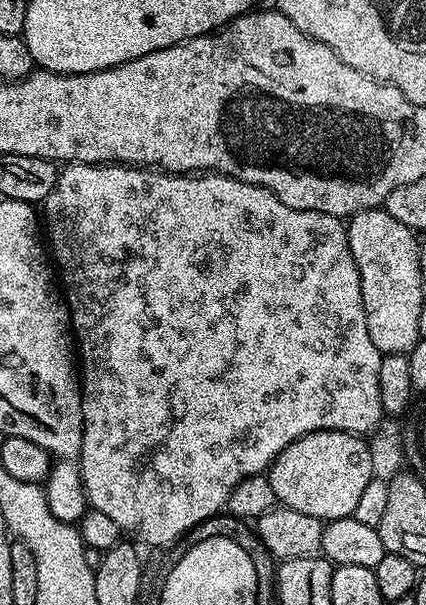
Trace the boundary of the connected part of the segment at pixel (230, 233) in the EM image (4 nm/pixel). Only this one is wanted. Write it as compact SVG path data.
M69 163L59 169L56 177L54 190L42 202L42 220L48 223L46 228L46 240L50 245L50 256L54 261L55 271L58 273L59 283L62 285L62 296L68 306L68 315L72 321L74 344L78 349L78 364L82 369L80 381L80 401L82 402L82 414L84 415L84 437L82 438L82 450L80 451L80 480L84 484L84 495L87 503L93 508L102 510L113 522L118 522L121 533L128 532L141 545L153 544L160 548L163 544L172 544L183 532L199 526L203 520L208 520L216 511L227 505L230 494L238 482L242 482L251 476L259 476L267 473L272 463L298 438L302 438L311 432L318 430L338 430L339 432L354 432L357 434L371 434L385 419L384 407L382 406L382 394L378 390L378 366L380 365L381 352L374 342L370 342L370 330L366 326L366 310L362 302L362 286L358 266L350 254L350 242L345 221L339 216L311 212L310 210L294 210L286 206L286 202L279 200L276 195L257 184L248 184L244 180L235 180L229 176L219 174L173 174L163 170L153 170L149 167L138 168L122 164L77 164Z

